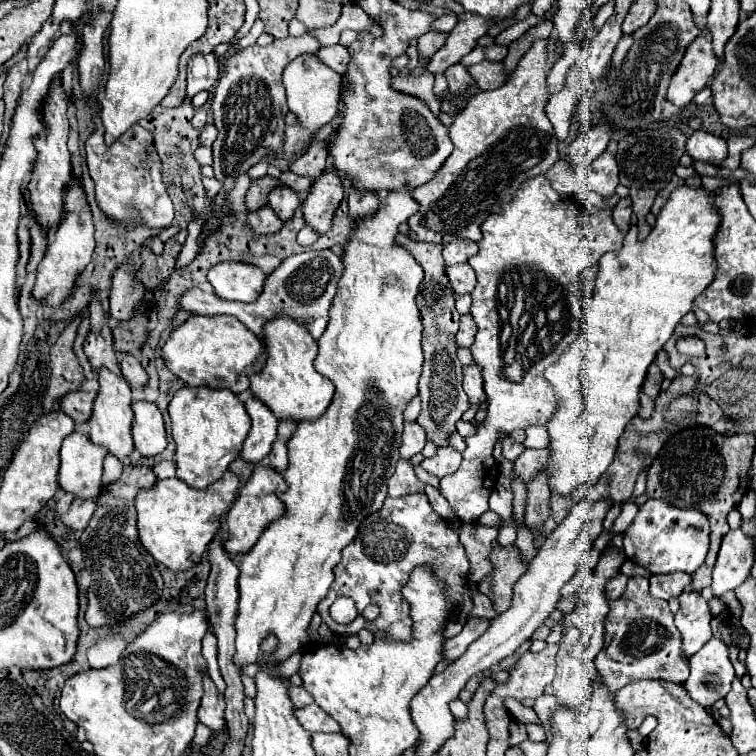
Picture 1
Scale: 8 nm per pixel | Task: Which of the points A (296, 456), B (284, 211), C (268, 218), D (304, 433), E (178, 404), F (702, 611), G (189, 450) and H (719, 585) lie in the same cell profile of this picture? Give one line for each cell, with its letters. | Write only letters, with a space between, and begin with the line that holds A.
A D
B
C
E G
F
H

